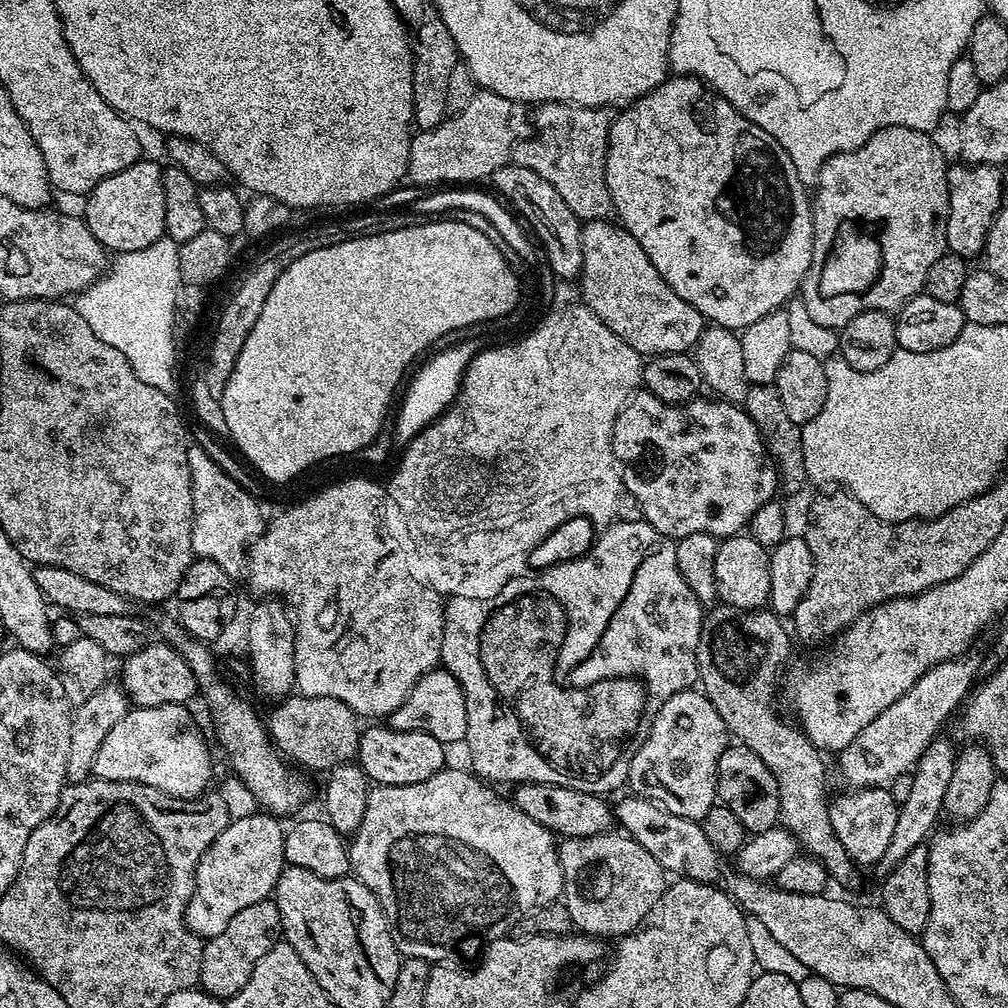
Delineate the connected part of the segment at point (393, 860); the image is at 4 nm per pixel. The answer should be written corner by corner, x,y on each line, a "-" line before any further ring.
445,766
434,778
426,778
426,782
414,782
414,786
381,784
369,791
363,824
355,836
351,837
348,859
356,879
361,880
378,898
401,957
429,962
452,962
456,956
456,943
466,939
468,932
481,936
484,942
501,939
507,933
504,932
507,928
515,929
523,918
561,899
564,890
564,865
557,837
546,826
530,818
530,814
523,812
511,799
503,800
495,790
497,791
495,787
489,786
471,771
463,772
460,768

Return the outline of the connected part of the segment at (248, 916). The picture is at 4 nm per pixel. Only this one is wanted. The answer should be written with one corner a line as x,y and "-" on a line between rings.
275,899
254,902
254,906
238,910
222,934
214,934
204,940
199,987
221,1002
238,994
238,990
250,982
250,974
254,974
254,966
258,966
262,954
266,954
266,950
277,943
280,935
280,911

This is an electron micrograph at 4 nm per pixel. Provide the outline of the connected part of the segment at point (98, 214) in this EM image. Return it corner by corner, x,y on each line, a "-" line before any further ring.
138,159
126,166
126,170
110,174
110,178
98,182
98,186
87,193
84,202
82,219
88,225
90,234
94,234
94,238
98,238
98,242
109,253
133,252
165,239
164,168
152,160

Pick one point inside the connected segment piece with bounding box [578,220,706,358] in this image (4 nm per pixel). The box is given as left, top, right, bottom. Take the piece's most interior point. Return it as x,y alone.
620,285

